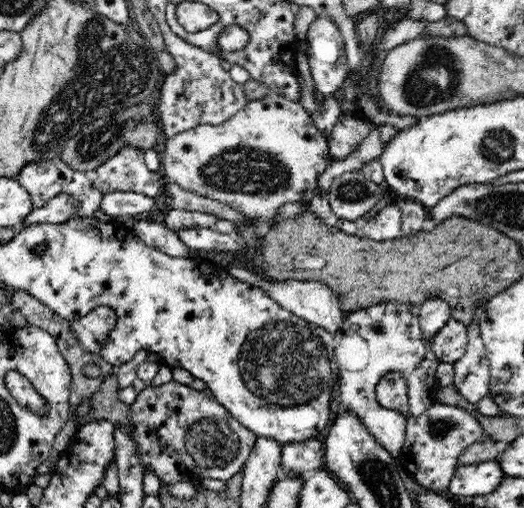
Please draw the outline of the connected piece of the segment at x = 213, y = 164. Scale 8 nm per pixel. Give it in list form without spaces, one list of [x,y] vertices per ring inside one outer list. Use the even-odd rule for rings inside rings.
[[[271,93],[261,100],[249,101],[236,116],[222,124],[200,125],[164,139],[159,157],[162,159],[162,174],[167,181],[200,196],[219,200],[248,219],[263,218],[266,222],[277,222],[275,218],[280,206],[287,202],[308,206],[313,196],[322,194],[316,188],[319,176],[334,162],[328,148],[328,137],[320,134],[311,114],[299,102]]]

